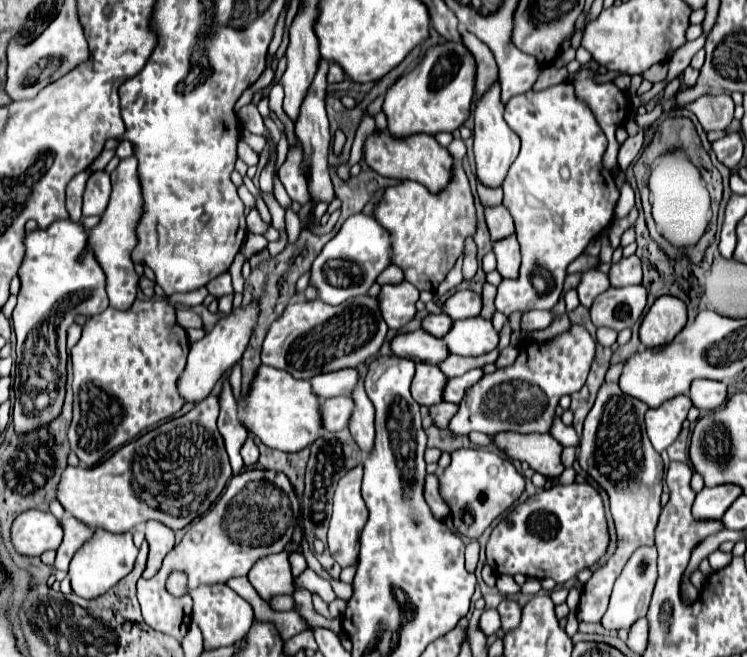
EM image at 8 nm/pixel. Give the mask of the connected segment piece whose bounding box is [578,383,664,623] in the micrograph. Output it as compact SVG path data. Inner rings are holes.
M604 383L584 421L578 463L610 497L610 513L616 525L616 551L604 565L592 571L592 577L584 585L578 605L578 621L598 623L598 617L606 613L612 585L622 573L630 555L638 547L654 545L654 529L662 511L660 495L664 465L662 457L650 445L644 429L646 409L648 407L642 401L624 395L616 383Z

